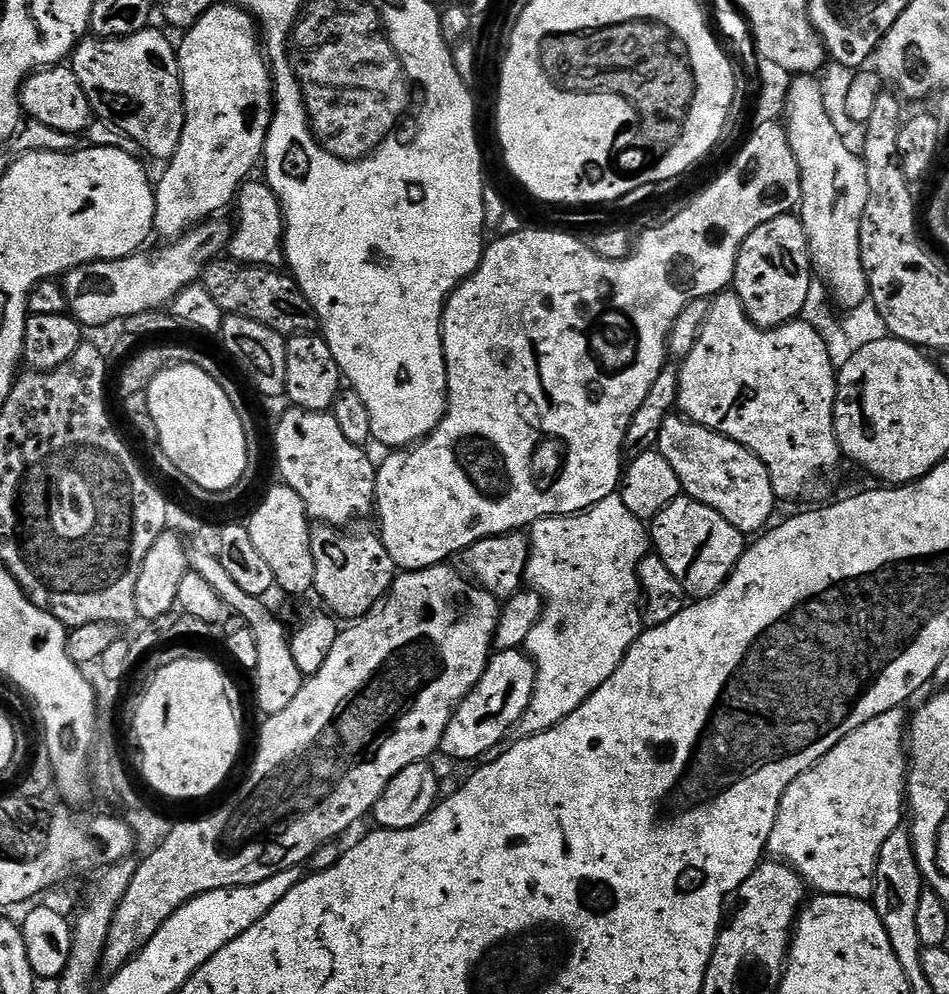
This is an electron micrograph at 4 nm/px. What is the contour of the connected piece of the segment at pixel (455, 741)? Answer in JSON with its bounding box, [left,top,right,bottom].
[439,648,536,761]

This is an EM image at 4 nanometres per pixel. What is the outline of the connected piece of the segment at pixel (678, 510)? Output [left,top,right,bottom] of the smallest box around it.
[650,495,746,600]

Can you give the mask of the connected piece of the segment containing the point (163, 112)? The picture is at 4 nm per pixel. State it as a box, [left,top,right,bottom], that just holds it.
[70,26,184,162]

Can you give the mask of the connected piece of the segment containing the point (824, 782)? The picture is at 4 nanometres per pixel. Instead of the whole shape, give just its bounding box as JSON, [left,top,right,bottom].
[767,707,910,901]

